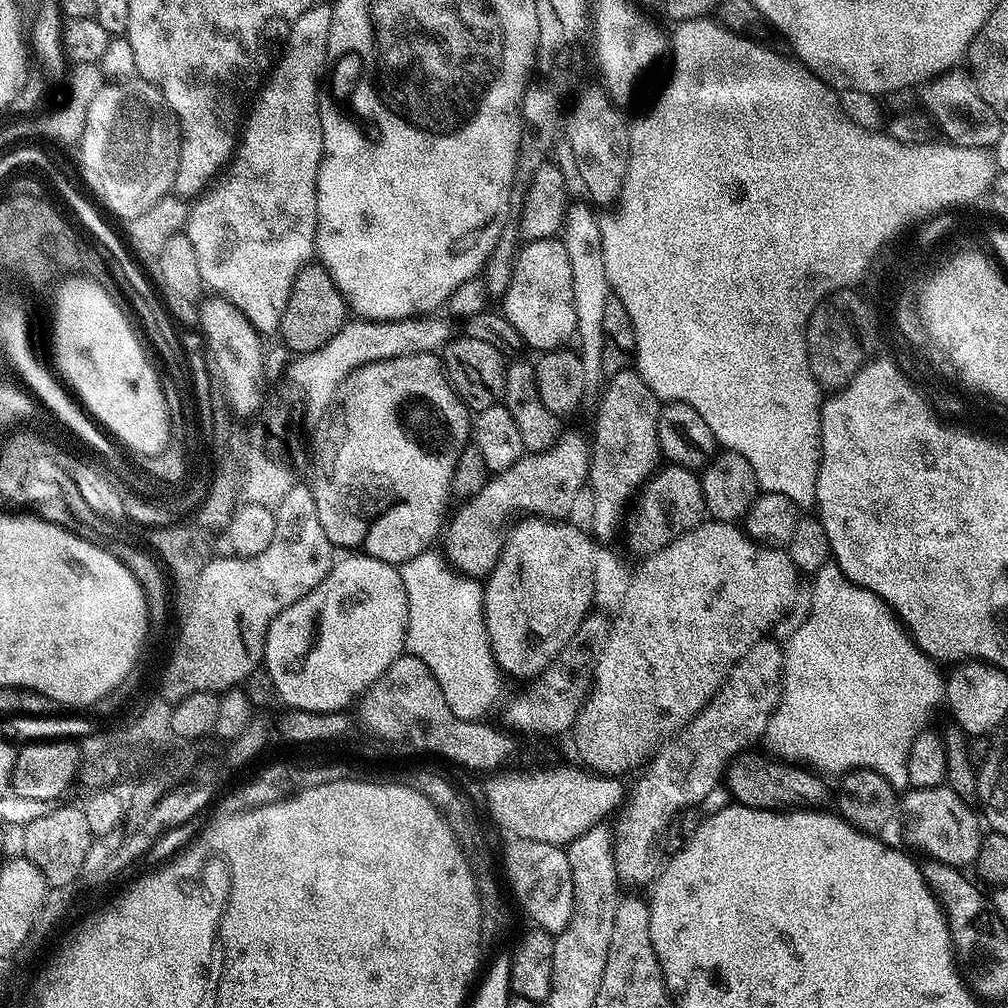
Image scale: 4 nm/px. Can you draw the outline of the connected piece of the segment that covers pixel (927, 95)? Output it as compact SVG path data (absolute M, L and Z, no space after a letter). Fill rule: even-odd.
M964 70L944 72L923 85L922 104L942 136L944 132L943 139L960 148L995 149L998 138L1002 138L1006 130L1005 125L1000 123L998 114L994 114L994 110L982 102L982 94L978 94L972 77Z

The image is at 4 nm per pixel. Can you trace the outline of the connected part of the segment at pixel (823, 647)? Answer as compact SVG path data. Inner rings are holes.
M835 562L826 563L820 567L813 580L816 581L810 584L812 593L810 614L806 618L806 622L802 622L802 626L798 626L798 630L794 630L794 634L789 636L786 641L786 647L784 648L784 682L780 693L780 704L772 712L772 717L768 723L766 741L768 740L769 746L773 748L771 751L781 761L799 762L820 774L829 774L828 772L843 774L852 772L856 768L869 768L878 774L882 774L886 778L886 782L890 782L892 788L897 790L907 789L909 787L908 759L910 758L910 746L918 733L929 727L928 719L931 718L932 711L939 704L941 707L945 703L945 673L943 671L940 673L941 665L930 659L918 647L915 640L912 639L912 635L904 627L900 617L888 607L885 600L878 594L858 586L850 578L846 578L846 574L842 574L842 570Z

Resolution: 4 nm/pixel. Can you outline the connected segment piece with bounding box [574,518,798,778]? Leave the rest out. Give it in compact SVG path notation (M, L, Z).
M705 519L697 528L683 532L668 544L659 545L653 552L656 553L641 562L640 569L636 568L631 573L626 596L622 598L618 611L615 613L616 621L613 624L611 621L596 657L592 690L588 693L588 699L585 700L584 705L581 706L574 725L576 752L584 759L583 767L601 776L620 778L624 776L623 772L635 773L641 766L647 765L650 757L661 745L671 740L680 729L685 728L692 721L693 716L697 716L708 705L709 700L715 696L716 691L724 683L724 679L732 671L732 667L742 658L742 654L746 654L746 650L750 650L754 642L765 639L775 629L778 618L783 612L790 610L796 597L798 573L787 551L782 548L767 548L764 544L749 538L743 527L727 520Z

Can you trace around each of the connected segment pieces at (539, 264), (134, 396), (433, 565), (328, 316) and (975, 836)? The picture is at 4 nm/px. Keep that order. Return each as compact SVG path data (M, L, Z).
M563 239L530 240L517 251L514 274L510 274L510 286L502 298L502 313L528 348L537 348L540 354L554 352L563 349L567 345L564 343L575 337L572 285L570 257Z
M84 279L63 281L58 288L55 371L101 429L107 430L113 437L125 436L128 444L133 444L138 450L156 452L160 449L160 440L167 436L174 425L171 419L168 420L168 400L162 393L156 392L156 372L148 368L148 356L140 345L141 337L138 332L136 337L132 329L133 321L124 317L125 309L120 309L112 301L111 294L102 285Z
M429 550L410 558L399 565L400 577L405 583L409 600L408 629L405 632L404 647L407 655L416 656L434 674L442 694L446 694L446 706L463 720L479 721L483 712L488 712L500 696L502 673L492 653L488 641L488 631L484 625L484 590L479 579L463 575L453 570L447 559L439 551Z
M313 262L294 278L290 298L286 298L286 308L282 310L278 336L279 339L284 339L285 346L292 351L292 354L313 352L326 346L326 342L330 342L330 338L334 338L334 334L338 334L338 330L342 330L342 326L349 316L350 309L344 303L342 294L334 286L324 265Z
M950 787L912 788L905 791L902 799L899 801L898 824L904 827L904 840L909 844L909 846L907 845L909 849L917 848L918 851L925 852L923 855L927 859L937 860L943 864L949 864L950 866L964 870L967 869L967 864L968 867L975 865L980 837L982 835L982 829L980 829L981 821L978 819L978 816L978 821L976 821L976 816L971 810L972 808L967 803L964 803L962 798Z

